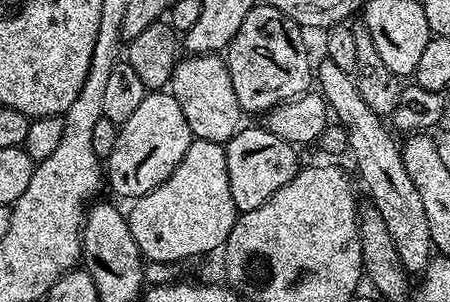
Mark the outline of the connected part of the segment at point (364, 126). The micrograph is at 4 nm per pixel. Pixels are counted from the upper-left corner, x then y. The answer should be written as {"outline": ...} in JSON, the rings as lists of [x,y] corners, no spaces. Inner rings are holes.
{"outline":[[[326,59],[320,61],[320,65],[319,62],[317,65],[318,92],[327,101],[328,110],[333,111],[334,120],[348,131],[349,157],[355,160],[355,165],[359,168],[359,177],[371,196],[368,197],[370,204],[381,211],[381,219],[385,219],[385,224],[389,227],[389,236],[392,237],[397,255],[401,255],[401,263],[408,274],[421,275],[427,270],[427,264],[433,256],[429,218],[425,216],[421,194],[413,179],[409,179],[409,171],[405,171],[400,142],[391,138],[392,130],[388,122],[375,113],[373,107],[365,103],[365,99],[361,99],[361,91],[357,91],[354,76],[341,71],[337,63]]]}

